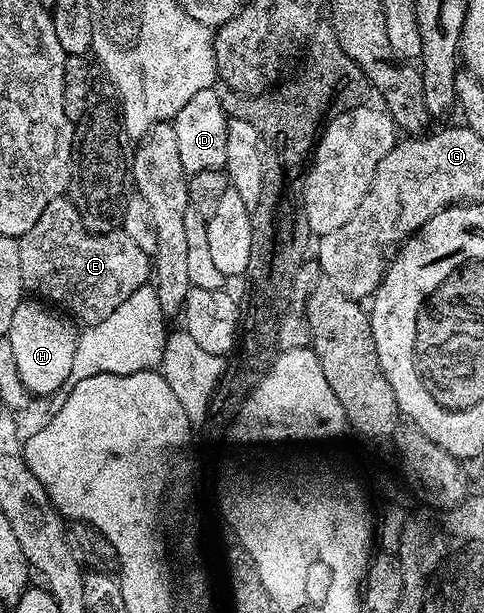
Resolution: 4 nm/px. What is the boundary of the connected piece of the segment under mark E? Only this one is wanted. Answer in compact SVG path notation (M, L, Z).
M68 196L51 200L39 220L35 220L35 228L19 241L22 287L33 293L30 295L68 312L85 326L107 320L131 292L146 285L151 278L151 255L143 252L120 228L106 234L92 234Z

